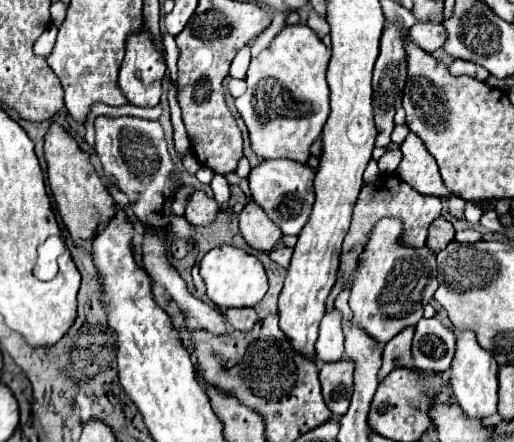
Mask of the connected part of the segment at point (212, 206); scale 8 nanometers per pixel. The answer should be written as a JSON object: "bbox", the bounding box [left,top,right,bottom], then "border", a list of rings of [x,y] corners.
{"bbox":[186,190,218,224],"border":[[[196,190],[186,206],[186,220],[190,224],[210,224],[218,212],[216,200],[208,198],[204,192]]]}

